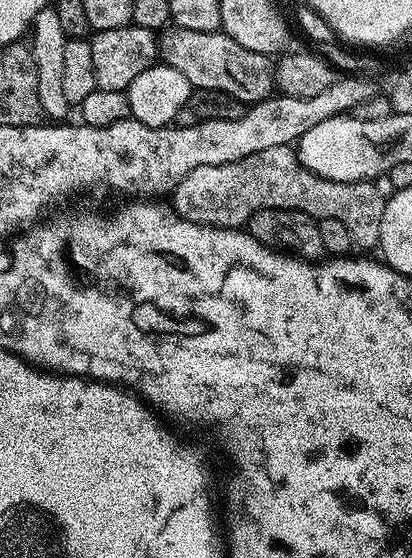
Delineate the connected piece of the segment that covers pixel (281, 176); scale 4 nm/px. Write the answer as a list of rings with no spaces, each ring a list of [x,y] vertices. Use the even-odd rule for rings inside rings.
[[[292,145],[270,147],[258,155],[246,155],[234,163],[194,167],[170,194],[176,216],[195,225],[214,229],[238,229],[263,209],[302,211],[317,219],[339,219],[346,223],[353,242],[375,250],[380,244],[385,200],[370,181],[327,181],[309,172]]]

